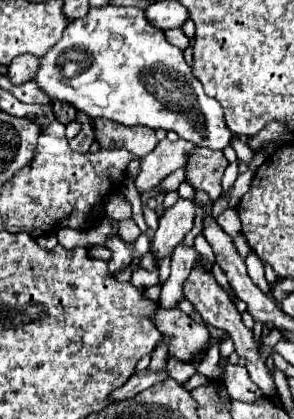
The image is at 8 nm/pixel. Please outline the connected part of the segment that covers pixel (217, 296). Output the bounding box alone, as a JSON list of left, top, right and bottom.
[183,261,275,397]

